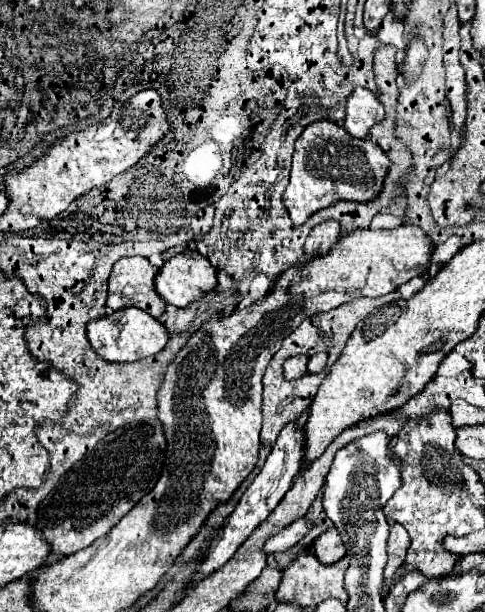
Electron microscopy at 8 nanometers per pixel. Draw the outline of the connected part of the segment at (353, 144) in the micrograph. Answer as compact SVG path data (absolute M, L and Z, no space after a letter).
M314 121L310 123L304 133L296 139L296 149L294 149L294 157L292 157L292 173L290 173L290 183L284 189L284 205L288 207L290 219L294 225L304 225L310 215L314 215L320 209L326 209L338 201L358 201L358 203L366 203L366 201L374 201L384 187L384 177L390 169L392 161L388 159L388 155L370 139L354 139L352 135L348 135L344 131L342 125L334 123L334 121Z

